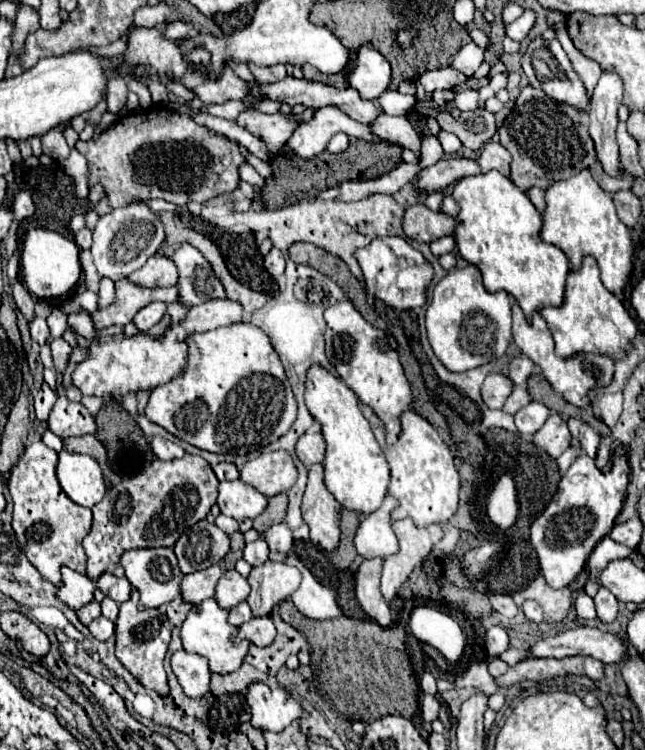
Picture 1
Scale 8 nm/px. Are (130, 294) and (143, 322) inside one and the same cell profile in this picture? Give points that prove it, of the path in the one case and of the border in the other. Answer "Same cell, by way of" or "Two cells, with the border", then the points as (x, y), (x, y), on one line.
Two cells, with the border (133, 321), (134, 316), (142, 308), (144, 308), (144, 306), (147, 306), (150, 302), (160, 301), (165, 302), (167, 305)

